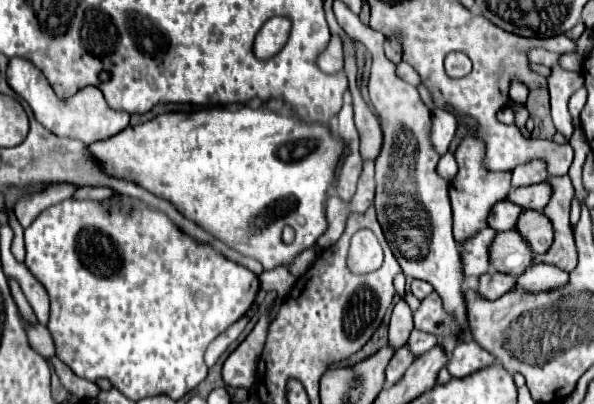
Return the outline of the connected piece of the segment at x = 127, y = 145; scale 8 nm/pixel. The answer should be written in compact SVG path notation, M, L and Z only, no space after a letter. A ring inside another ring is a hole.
M214 107L214 109L200 109L200 111L194 111L194 113L162 113L162 115L156 115L154 119L150 119L146 123L140 123L140 125L134 125L134 127L126 127L124 131L120 131L118 135L112 135L110 139L104 139L104 141L98 141L98 143L90 143L90 145L86 145L86 149L88 149L88 155L98 163L98 167L106 175L114 175L118 179L126 179L126 181L138 183L140 187L146 187L146 191L150 191L152 195L172 203L186 219L198 223L204 231L212 233L216 239L226 243L230 249L260 261L262 267L268 271L268 269L274 269L278 265L288 265L300 251L304 251L306 247L312 247L318 241L318 237L326 231L326 227L328 227L326 211L324 211L326 193L328 193L328 189L330 189L330 185L334 181L334 167L338 163L340 153L344 151L344 143L334 133L330 133L326 127L322 127L322 125L306 125L306 123L298 121L294 115L282 117L282 115L278 115L274 111L268 111L268 109L262 109L262 107L260 109L240 107L238 111L228 111L228 109ZM286 225L290 225L296 231L296 239L290 245L282 241L282 229Z

